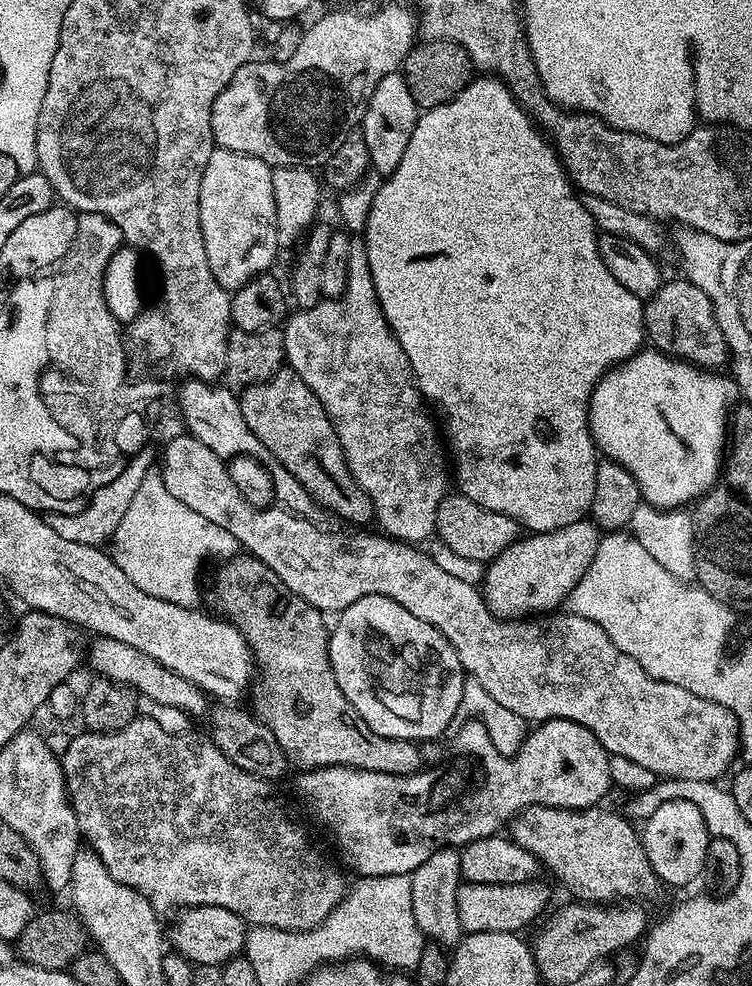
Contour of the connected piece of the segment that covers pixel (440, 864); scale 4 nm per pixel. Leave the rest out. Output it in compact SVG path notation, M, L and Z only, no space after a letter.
M441 848L411 872L410 902L414 902L414 922L418 930L431 943L455 946L462 939L458 918L458 890L462 883L460 875L460 852L454 848Z

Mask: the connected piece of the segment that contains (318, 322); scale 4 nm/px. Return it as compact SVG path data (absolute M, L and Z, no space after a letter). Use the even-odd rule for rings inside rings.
M363 243L348 245L348 285L344 295L323 298L314 306L296 311L282 325L284 359L287 367L296 372L310 390L314 390L318 402L322 402L326 414L332 419L352 477L370 498L375 523L384 527L381 528L383 535L405 544L416 546L421 543L419 540L431 541L436 531L438 506L449 491L450 468L437 421L436 424L432 421L433 413L416 387L410 362L402 346L394 342L384 312L378 310L378 294Z

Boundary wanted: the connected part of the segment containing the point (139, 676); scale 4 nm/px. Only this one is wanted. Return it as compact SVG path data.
M97 637L93 641L90 648L90 662L101 677L116 683L127 684L145 699L156 701L159 705L174 706L175 709L181 709L188 713L189 717L196 718L196 716L204 715L205 717L207 715L210 708L207 695L188 679L167 670L144 651L135 650L134 646L118 642L117 639Z

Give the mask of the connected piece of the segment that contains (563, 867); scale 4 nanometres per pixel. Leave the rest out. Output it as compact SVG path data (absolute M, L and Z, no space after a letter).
M604 806L595 808L530 808L527 812L520 813L511 821L511 839L518 846L530 850L534 858L540 860L545 869L548 868L564 883L564 888L569 892L571 899L585 904L611 905L621 896L621 901L636 902L652 900L662 889L662 881L654 874L650 866L650 858L644 853L644 842L639 831L632 829L631 824L623 820L616 812L607 812Z

